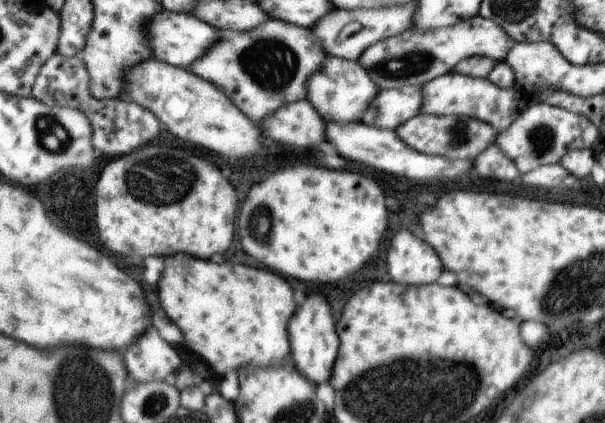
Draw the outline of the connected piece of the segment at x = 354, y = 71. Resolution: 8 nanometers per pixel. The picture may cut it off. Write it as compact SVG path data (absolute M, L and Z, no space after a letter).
M327 56L323 66L308 79L306 99L323 120L327 118L327 122L360 123L364 111L378 96L380 90L359 61Z

